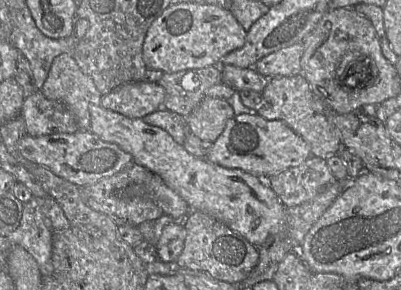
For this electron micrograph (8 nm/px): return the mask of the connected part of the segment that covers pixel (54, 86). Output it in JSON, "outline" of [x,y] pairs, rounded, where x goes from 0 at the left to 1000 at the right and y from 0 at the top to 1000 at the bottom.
{"outline":[[[150,186],[132,207],[102,314],[115,338],[157,355],[177,383],[200,452],[224,452],[222,362],[252,362],[257,328],[229,269],[204,248],[177,186]]]}

